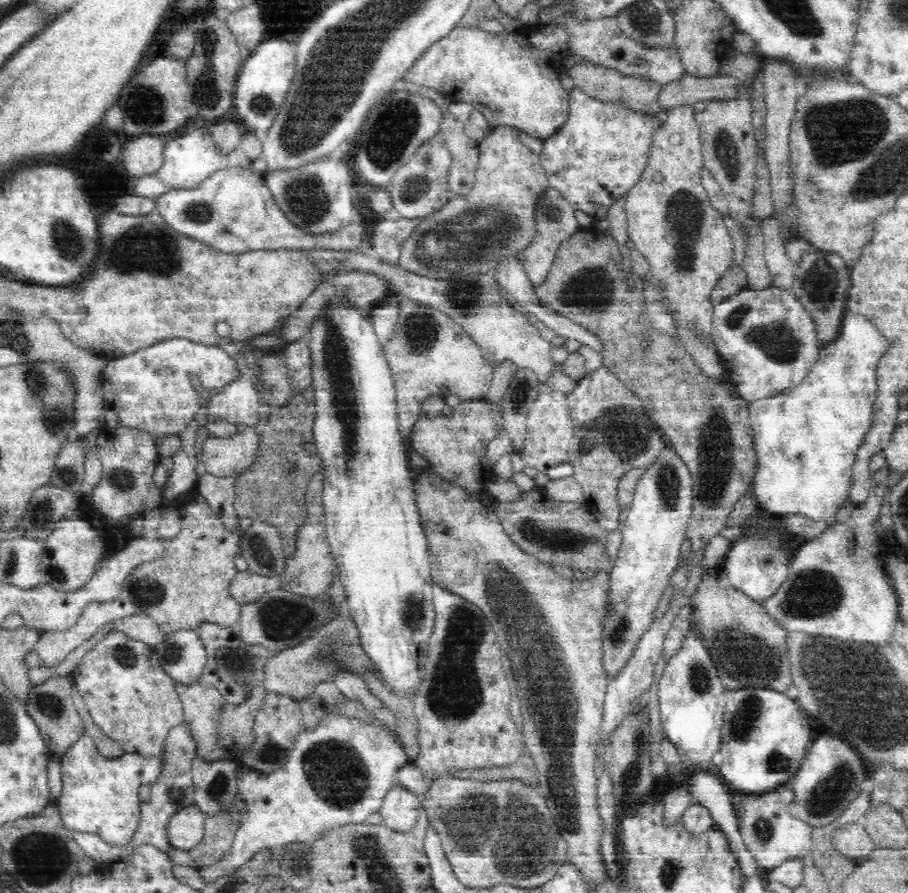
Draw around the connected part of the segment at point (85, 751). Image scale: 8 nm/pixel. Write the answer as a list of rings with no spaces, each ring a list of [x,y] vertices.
[[[85,729],[78,734],[78,738],[60,756],[62,794],[59,804],[59,814],[63,824],[69,828],[82,830],[84,832],[94,832],[99,834],[108,842],[124,842],[138,820],[136,815],[136,804],[139,802],[137,789],[140,785],[148,785],[158,770],[157,757],[146,758],[138,753],[127,753],[116,755],[115,757],[104,756],[96,746],[94,738]]]

